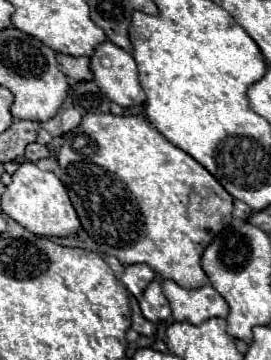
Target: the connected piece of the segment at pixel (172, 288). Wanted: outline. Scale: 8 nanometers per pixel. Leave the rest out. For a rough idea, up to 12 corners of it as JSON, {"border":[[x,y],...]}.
{"border":[[162,281],[176,321],[200,325],[226,317],[228,305],[212,287],[184,289]]}

